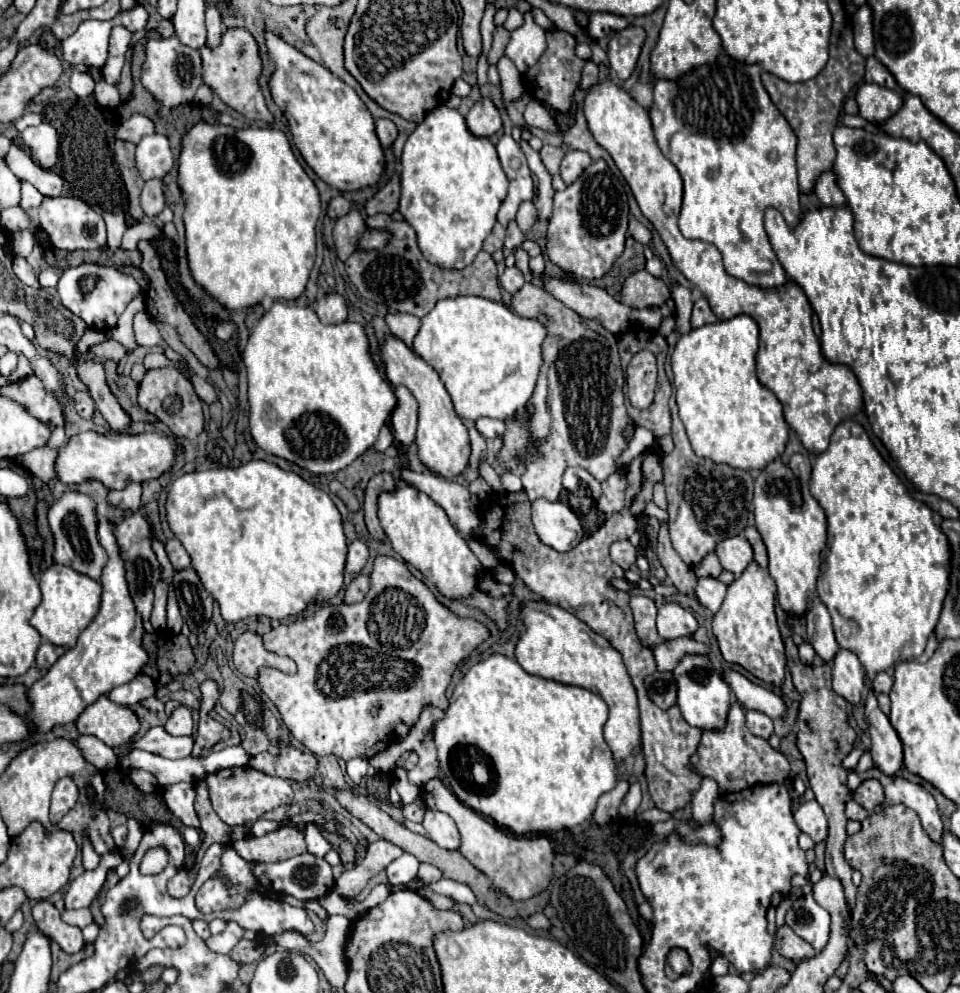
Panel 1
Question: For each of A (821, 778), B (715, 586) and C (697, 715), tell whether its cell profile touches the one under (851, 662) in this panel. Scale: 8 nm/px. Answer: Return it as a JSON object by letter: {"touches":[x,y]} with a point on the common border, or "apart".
{"A":{"touches":[835,690]},"B":"apart","C":"apart"}

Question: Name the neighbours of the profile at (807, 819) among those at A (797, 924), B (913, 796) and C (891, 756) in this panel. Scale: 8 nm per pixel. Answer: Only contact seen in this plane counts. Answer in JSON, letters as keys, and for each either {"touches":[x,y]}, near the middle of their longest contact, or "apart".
{"A":"apart","B":"apart","C":"apart"}

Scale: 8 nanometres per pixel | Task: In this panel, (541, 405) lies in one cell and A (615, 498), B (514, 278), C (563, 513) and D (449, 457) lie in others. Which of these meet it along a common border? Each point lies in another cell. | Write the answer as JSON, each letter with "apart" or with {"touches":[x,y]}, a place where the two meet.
{"A":{"touches":[608,476]},"B":{"touches":[519,288]},"C":{"touches":[546,500]},"D":"apart"}

